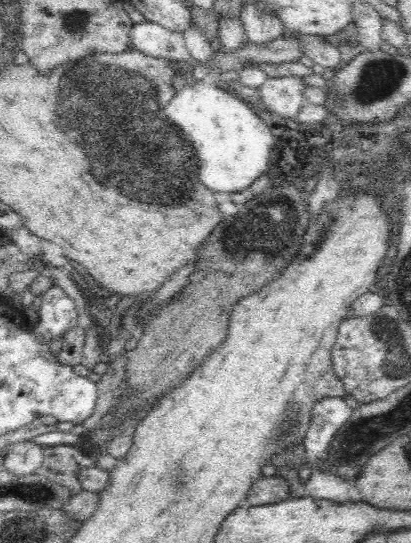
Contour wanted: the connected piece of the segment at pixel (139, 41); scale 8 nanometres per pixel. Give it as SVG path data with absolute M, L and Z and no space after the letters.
M153 21L134 25L129 37L131 45L139 52L155 58L191 62L192 56L185 47L183 33L167 29Z

